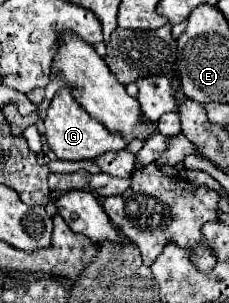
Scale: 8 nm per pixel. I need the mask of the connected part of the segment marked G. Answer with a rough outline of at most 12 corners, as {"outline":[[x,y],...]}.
{"outline":[[55,93],[45,137],[57,159],[95,159],[127,141],[71,95]]}

